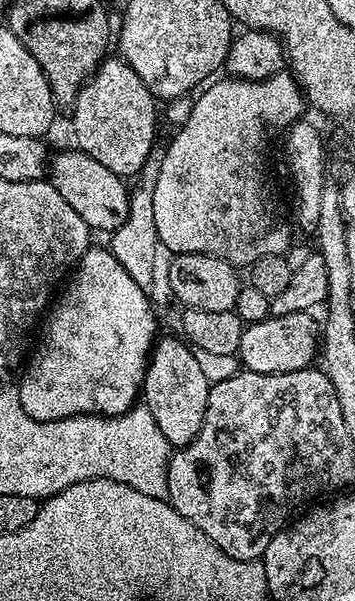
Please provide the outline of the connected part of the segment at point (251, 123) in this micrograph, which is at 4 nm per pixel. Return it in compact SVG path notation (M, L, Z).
M282 72L270 78L264 78L263 80L247 80L246 78L225 76L222 82L217 81L210 81L196 95L198 98L194 97L192 99L193 107L187 116L187 120L182 126L176 127L174 134L177 135L170 142L167 142L162 168L159 170L159 176L154 190L155 228L158 229L160 245L164 249L169 249L169 252L173 254L214 254L216 258L227 260L233 266L248 268L253 265L255 260L259 260L263 256L267 256L268 254L285 254L290 249L288 224L285 222L276 222L273 219L273 194L269 191L268 180L265 179L265 149L269 146L269 137L272 134L277 134L280 130L282 132L288 131L294 122L302 121L304 114L301 113L307 110L307 98L297 79L289 72Z

